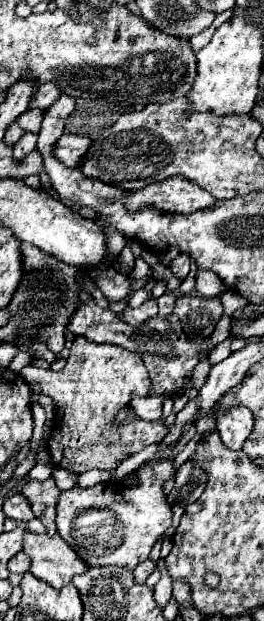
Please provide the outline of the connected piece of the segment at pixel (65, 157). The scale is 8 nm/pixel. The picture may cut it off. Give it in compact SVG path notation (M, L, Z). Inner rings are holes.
M63 134L55 146L57 158L69 166L69 168L79 168L81 158L85 158L87 150L91 146L91 140L87 136L77 136L77 134Z

